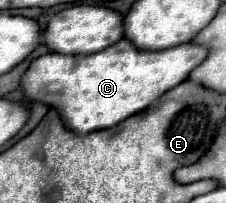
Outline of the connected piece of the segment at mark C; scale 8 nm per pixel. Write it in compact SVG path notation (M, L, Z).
M123 38L117 44L95 54L45 54L31 62L21 84L29 100L45 102L59 110L63 124L87 134L113 128L125 118L153 106L167 90L175 88L207 58L209 48L187 42L167 50L141 50Z

